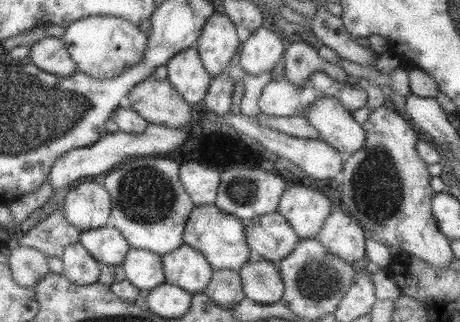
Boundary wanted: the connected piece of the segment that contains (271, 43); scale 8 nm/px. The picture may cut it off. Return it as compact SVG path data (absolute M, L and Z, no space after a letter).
M261 26L250 33L248 40L240 48L240 69L250 76L258 76L271 68L282 57L287 43L277 32Z

